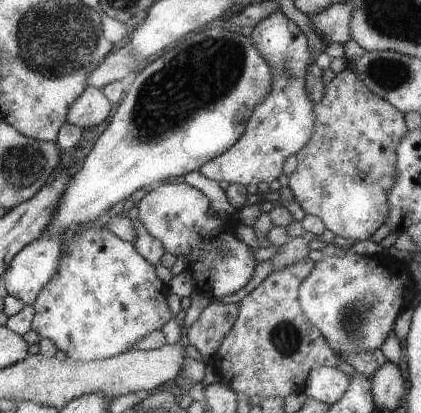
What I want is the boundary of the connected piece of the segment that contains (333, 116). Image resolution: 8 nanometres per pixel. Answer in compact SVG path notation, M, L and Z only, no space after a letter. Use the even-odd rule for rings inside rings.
M349 66L327 84L325 98L313 110L313 138L295 154L297 168L287 186L303 212L321 218L333 236L369 240L389 216L387 196L397 174L397 148L405 140L403 114L375 96Z

